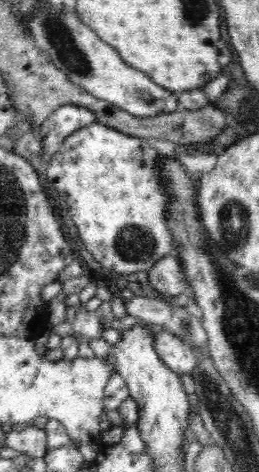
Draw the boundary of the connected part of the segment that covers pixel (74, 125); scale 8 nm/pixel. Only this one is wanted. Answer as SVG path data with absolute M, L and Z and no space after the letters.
M65 104L57 108L45 120L39 132L42 138L42 162L49 164L52 155L72 132L96 122L95 114L83 106Z

